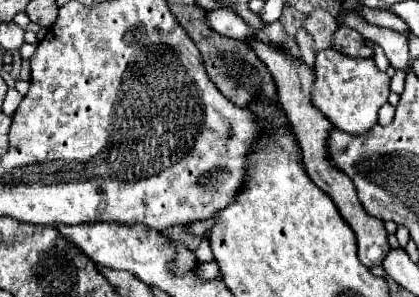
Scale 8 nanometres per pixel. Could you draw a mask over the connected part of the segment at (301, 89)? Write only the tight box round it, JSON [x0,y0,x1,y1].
[249,40,391,268]

